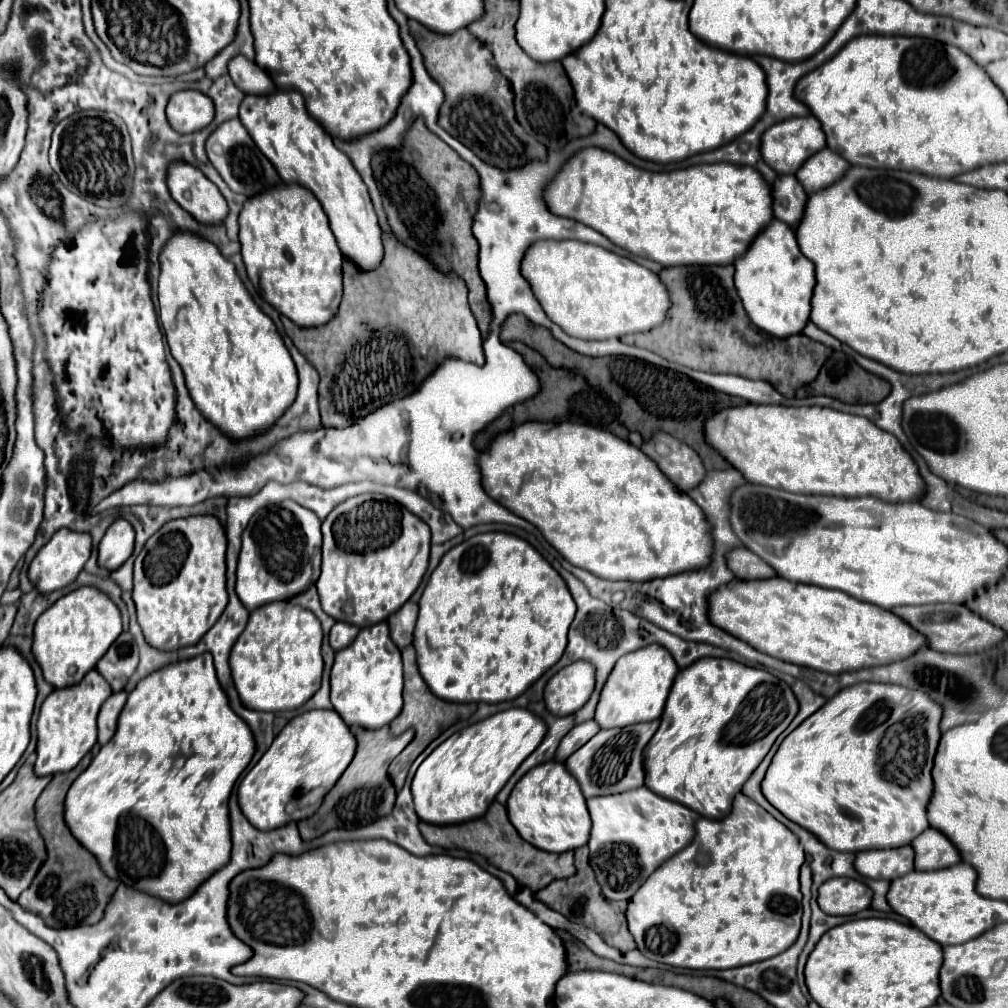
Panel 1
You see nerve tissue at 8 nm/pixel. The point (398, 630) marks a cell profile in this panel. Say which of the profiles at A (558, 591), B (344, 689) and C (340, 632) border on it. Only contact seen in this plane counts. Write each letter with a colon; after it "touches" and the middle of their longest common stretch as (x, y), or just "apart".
A: touches (415, 623)
B: touches (391, 637)
C: apart

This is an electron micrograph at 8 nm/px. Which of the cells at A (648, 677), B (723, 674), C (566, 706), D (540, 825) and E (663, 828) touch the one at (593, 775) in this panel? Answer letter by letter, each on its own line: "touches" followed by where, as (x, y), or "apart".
A: touches (630, 724)
B: touches (643, 751)
C: apart
D: touches (575, 780)
E: touches (615, 793)

